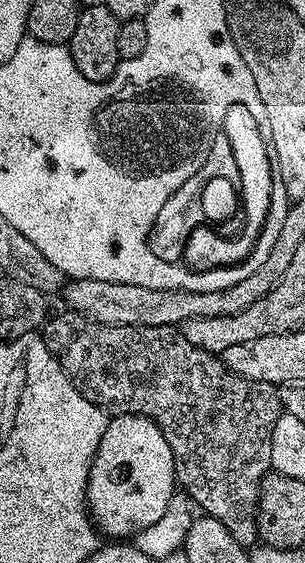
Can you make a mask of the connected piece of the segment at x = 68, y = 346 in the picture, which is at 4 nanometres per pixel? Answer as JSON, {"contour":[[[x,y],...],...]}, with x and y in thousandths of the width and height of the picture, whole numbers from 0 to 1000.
{"contour":[[[203,551],[193,561],[167,560],[154,567],[131,584],[131,595],[138,606],[157,615],[157,622],[216,659],[233,679],[289,709],[315,712],[325,725],[341,725],[351,734],[390,739],[482,739],[485,744],[511,750],[511,757],[538,771],[538,778],[564,799],[574,854],[590,861],[593,872],[600,867],[662,901],[659,908],[672,915],[692,917],[711,927],[728,927],[748,938],[748,945],[761,948],[761,956],[774,956],[774,963],[787,966],[820,970],[846,959],[846,858],[869,849],[875,838],[889,837],[892,764],[905,757],[911,741],[931,730],[925,705],[902,684],[839,679],[751,661],[705,627],[656,622],[656,615],[630,615],[630,607],[616,607],[616,600],[603,600],[597,588],[570,579],[341,579],[328,572],[302,572],[289,565],[256,560],[252,554]]]}

